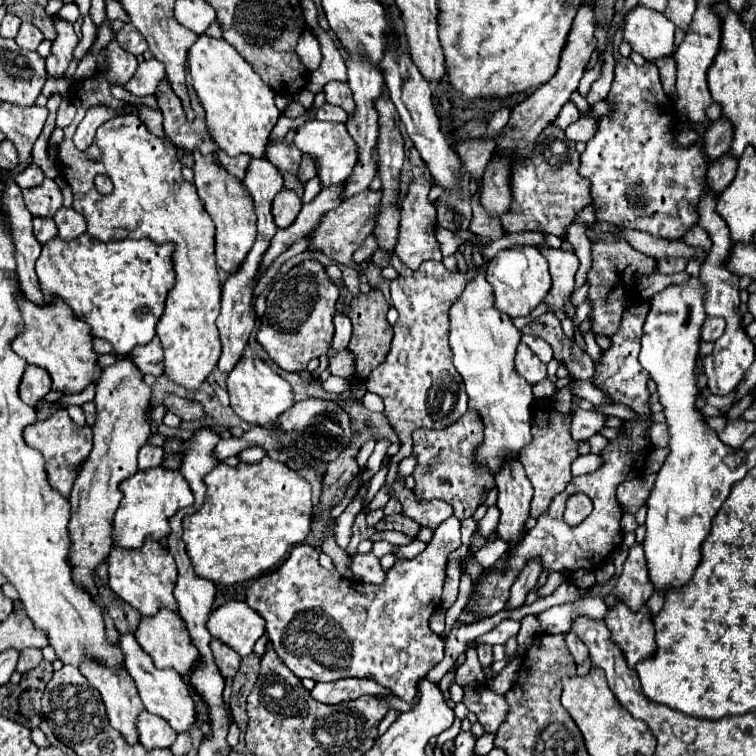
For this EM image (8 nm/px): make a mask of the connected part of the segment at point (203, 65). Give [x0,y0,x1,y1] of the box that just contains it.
[188,35,280,159]

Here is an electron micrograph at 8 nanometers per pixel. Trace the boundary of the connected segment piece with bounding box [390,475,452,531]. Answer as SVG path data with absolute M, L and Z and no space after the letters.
M400 475L396 477L396 481L390 487L390 497L400 501L404 517L408 517L412 521L418 521L418 525L428 527L432 531L452 515L452 507L446 501L440 501L440 499L418 501L414 497L414 493L402 485Z

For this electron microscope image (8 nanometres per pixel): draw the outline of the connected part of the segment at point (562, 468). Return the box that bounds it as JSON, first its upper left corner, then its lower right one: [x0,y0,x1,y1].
[520,403,578,517]

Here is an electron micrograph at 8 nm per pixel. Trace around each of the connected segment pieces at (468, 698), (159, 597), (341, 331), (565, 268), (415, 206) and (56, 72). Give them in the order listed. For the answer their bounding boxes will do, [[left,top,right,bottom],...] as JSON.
[[462,685,508,733],[108,537,178,617],[330,313,352,351],[540,247,578,309],[398,177,442,271],[46,19,78,79]]

